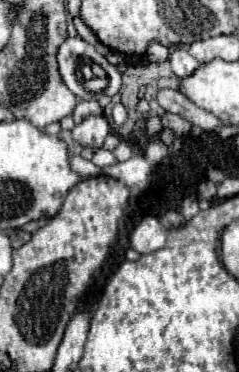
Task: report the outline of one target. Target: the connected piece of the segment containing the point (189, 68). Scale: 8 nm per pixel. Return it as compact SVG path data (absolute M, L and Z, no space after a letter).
M174 46L168 60L170 60L170 66L172 66L174 74L176 74L180 80L192 76L192 74L200 68L200 62L194 60L194 56L190 56L188 50L184 50L184 46Z

